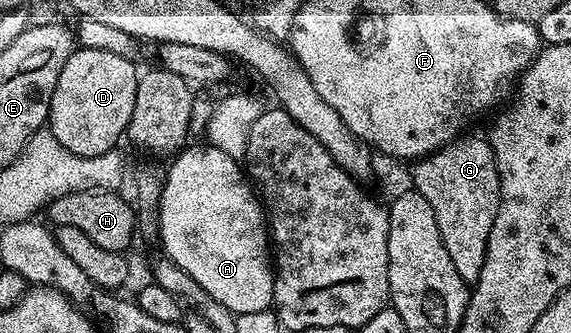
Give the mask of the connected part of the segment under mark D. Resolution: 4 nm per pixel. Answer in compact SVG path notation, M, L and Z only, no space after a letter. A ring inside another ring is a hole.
M78 48L75 49L72 56L68 56L68 64L64 64L64 68L60 68L60 80L56 80L56 92L52 92L52 104L50 105L50 116L48 119L48 129L52 132L52 136L56 136L56 140L60 140L60 144L64 144L64 148L68 148L68 152L76 152L76 156L100 156L104 152L115 149L115 147L119 145L117 143L118 141L123 141L128 124L132 120L132 108L136 108L136 84L138 83L138 79L140 77L140 70L137 70L134 65L135 63L131 61L131 59L125 58L124 56L116 56L112 52L100 52L100 48L88 48L87 50Z

